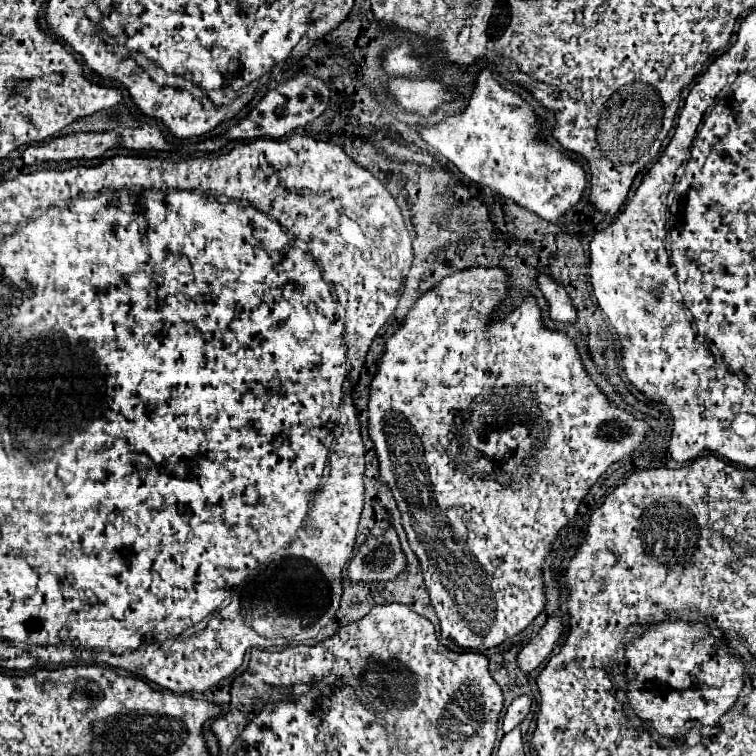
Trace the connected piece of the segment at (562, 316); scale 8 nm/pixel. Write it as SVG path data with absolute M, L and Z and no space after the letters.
M539 273L537 275L537 287L549 303L549 315L551 315L553 321L575 323L577 309L573 307L573 303L571 303L571 299L569 299L561 281L553 279L547 273Z

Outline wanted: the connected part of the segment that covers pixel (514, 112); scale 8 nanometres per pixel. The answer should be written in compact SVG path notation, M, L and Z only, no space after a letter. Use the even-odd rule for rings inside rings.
M483 69L467 109L447 117L441 125L421 127L421 137L471 181L491 187L517 205L555 223L567 209L577 205L587 177L579 163L539 141L539 129L539 117L533 115L531 107L517 93L501 87L489 69Z

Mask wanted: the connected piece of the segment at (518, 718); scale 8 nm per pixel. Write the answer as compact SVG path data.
M521 695L517 699L513 699L513 703L507 707L507 713L503 717L503 731L509 733L509 729L515 729L529 713L529 707L531 707L531 701L529 697Z

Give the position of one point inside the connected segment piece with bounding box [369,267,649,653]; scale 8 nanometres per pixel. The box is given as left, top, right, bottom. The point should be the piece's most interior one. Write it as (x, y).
(482, 542)

